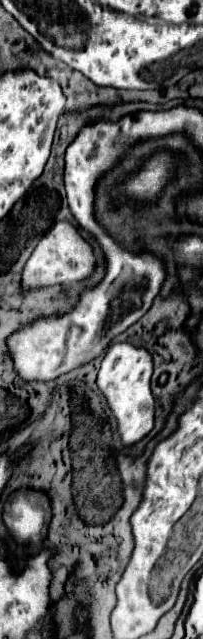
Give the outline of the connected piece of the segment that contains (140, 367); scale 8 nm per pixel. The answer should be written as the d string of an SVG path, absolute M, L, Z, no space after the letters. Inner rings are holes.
M111 345L99 369L97 385L117 419L119 435L125 445L133 445L153 429L153 395L149 379L153 375L153 357L147 349L135 345Z

